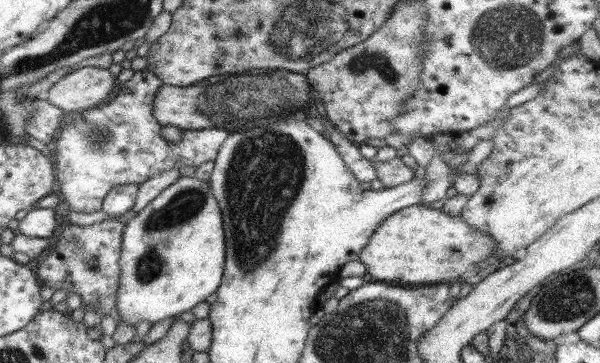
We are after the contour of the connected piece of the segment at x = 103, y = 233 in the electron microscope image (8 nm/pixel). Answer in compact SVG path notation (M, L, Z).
M103 220L90 226L63 222L55 236L54 246L37 266L35 273L41 285L51 286L54 291L64 289L67 294L77 293L83 298L85 308L89 303L95 303L97 315L102 319L110 315L116 323L122 321L116 310L116 289L124 224L118 220Z

